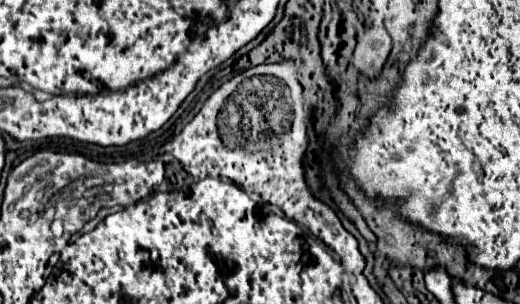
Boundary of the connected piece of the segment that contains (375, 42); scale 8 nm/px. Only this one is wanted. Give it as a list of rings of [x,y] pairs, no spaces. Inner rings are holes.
[[[370,27],[358,35],[358,43],[354,49],[354,67],[362,77],[374,79],[386,65],[392,43],[390,35],[384,27]]]

